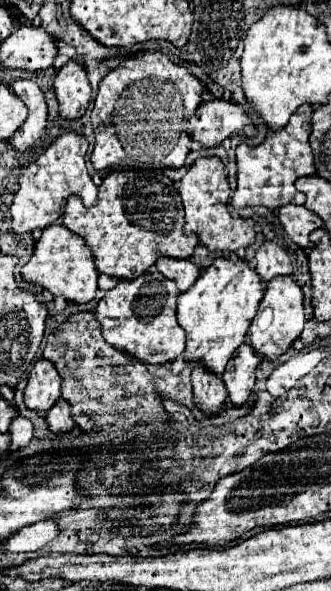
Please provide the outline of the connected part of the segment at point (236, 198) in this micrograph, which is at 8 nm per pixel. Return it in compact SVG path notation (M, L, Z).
M301 105L293 115L287 127L271 133L259 147L247 147L239 145L235 149L237 157L237 189L233 193L231 205L235 209L241 207L257 207L263 205L271 211L283 207L283 205L303 205L305 195L295 189L295 181L299 177L309 177L315 175L315 165L313 165L313 153L309 145L309 135L311 135L311 105Z

